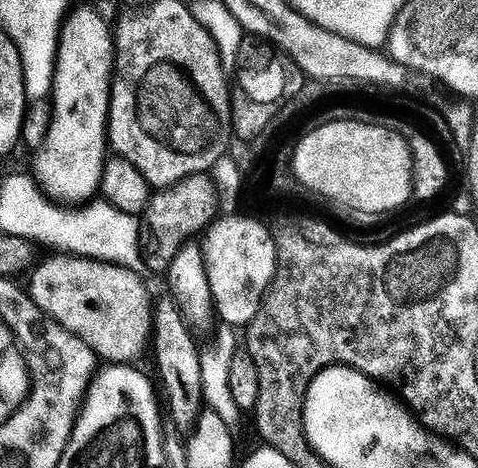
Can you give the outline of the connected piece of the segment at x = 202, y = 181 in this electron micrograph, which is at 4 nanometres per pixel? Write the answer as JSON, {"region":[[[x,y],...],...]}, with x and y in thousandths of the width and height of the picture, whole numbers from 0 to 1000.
{"region":[[[433,370],[397,374],[393,382],[381,382],[358,400],[326,406],[295,462],[291,517],[305,551],[318,564],[356,562],[385,521],[408,511],[406,502],[414,494],[425,498],[439,487],[452,466],[450,449],[458,442],[458,419],[462,419],[460,404],[452,400],[444,376]]]}

